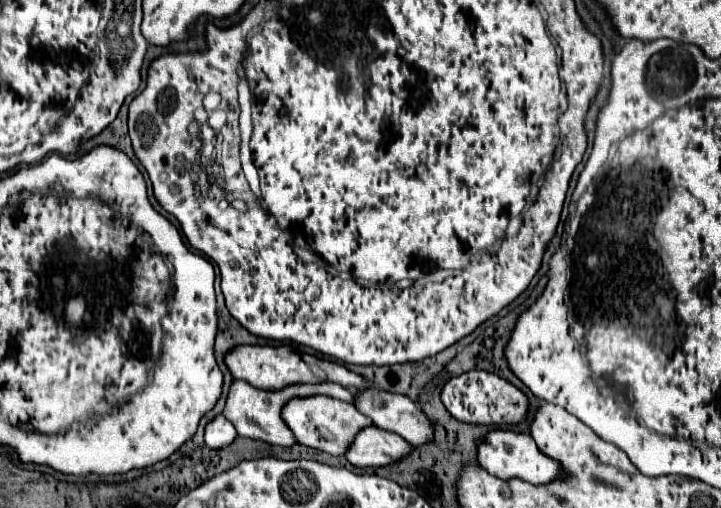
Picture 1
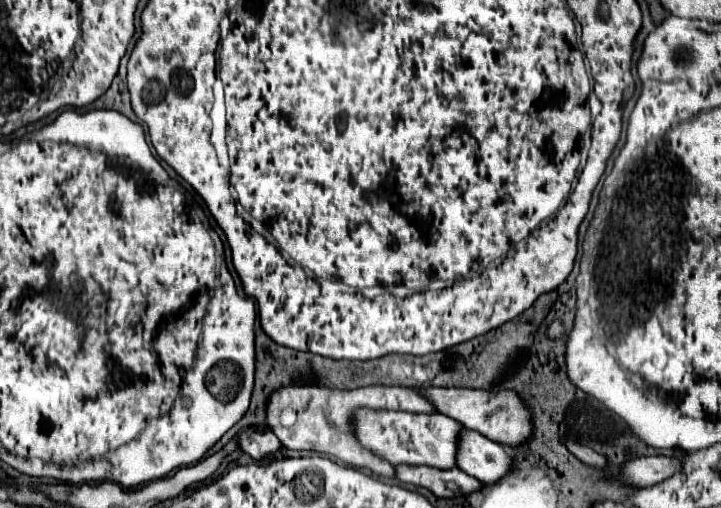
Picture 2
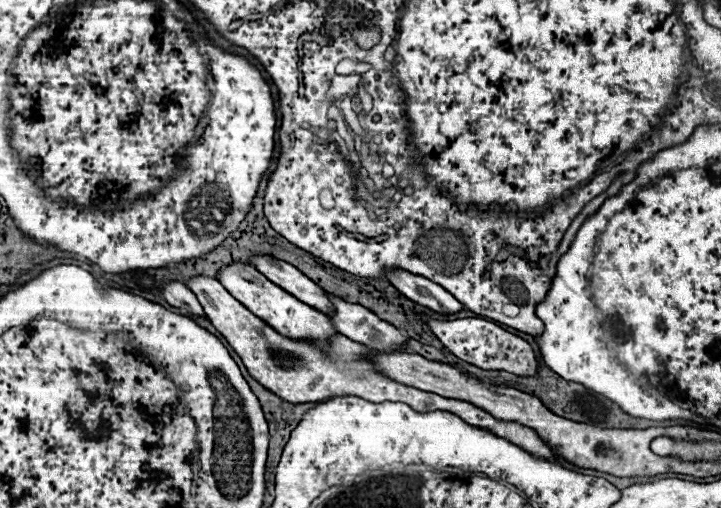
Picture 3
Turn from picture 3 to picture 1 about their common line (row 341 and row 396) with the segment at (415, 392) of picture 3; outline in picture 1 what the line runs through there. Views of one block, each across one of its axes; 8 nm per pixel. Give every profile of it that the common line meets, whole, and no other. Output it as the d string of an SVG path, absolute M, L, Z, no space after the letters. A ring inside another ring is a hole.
M234 380L222 414L234 424L238 436L246 436L252 440L264 440L268 444L278 444L278 446L292 446L292 444L296 444L296 438L290 430L286 430L286 424L280 418L280 410L290 398L316 396L316 394L326 394L326 396L346 400L346 402L352 402L352 398L354 398L354 394L348 388L334 384L334 382L320 382L314 386L284 386L282 390L258 390L258 388L250 386L248 382Z

